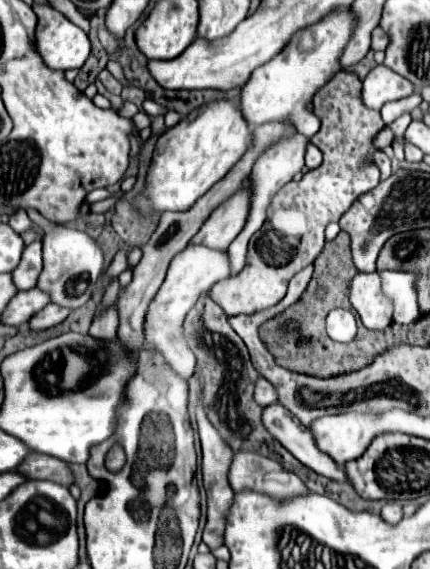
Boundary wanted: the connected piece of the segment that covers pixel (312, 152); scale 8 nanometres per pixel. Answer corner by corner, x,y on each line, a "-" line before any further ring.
310,143
308,149
306,149
306,167
308,167
308,169
314,169
314,167
318,167
320,163
322,163
322,153
320,153
320,149

